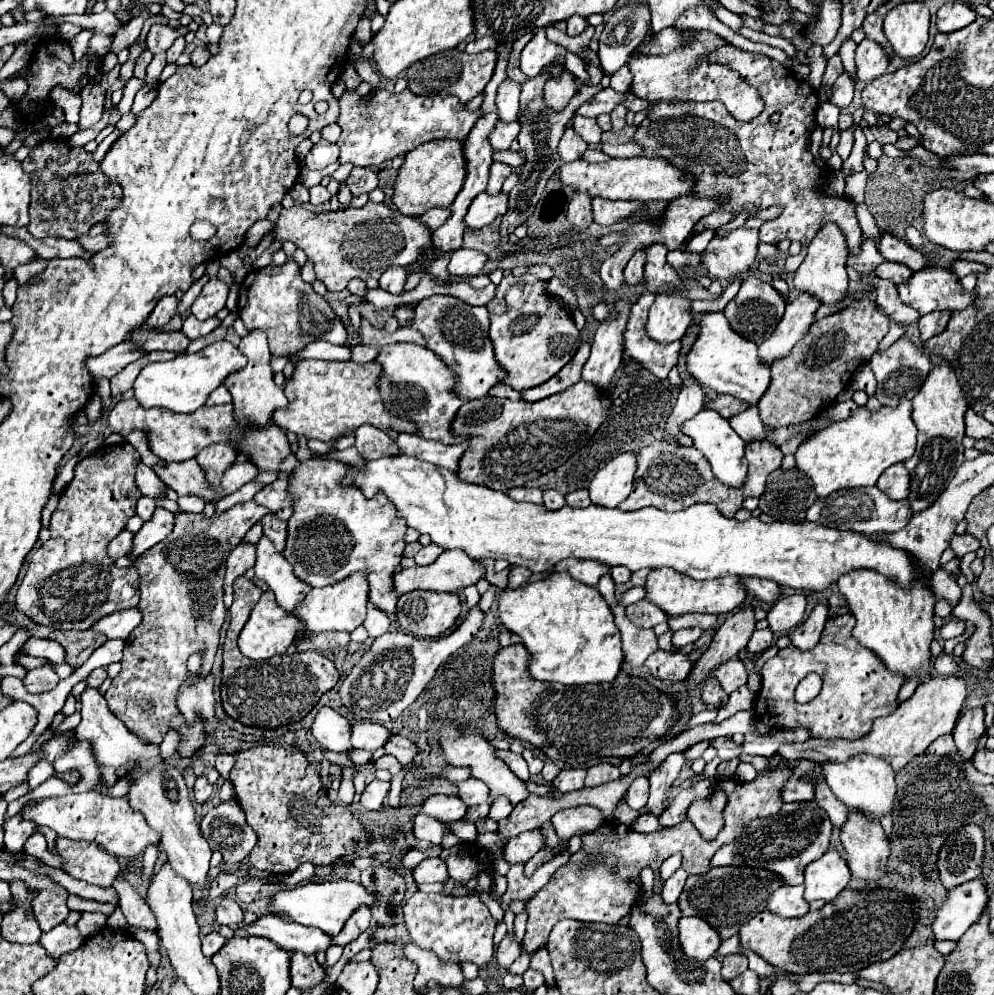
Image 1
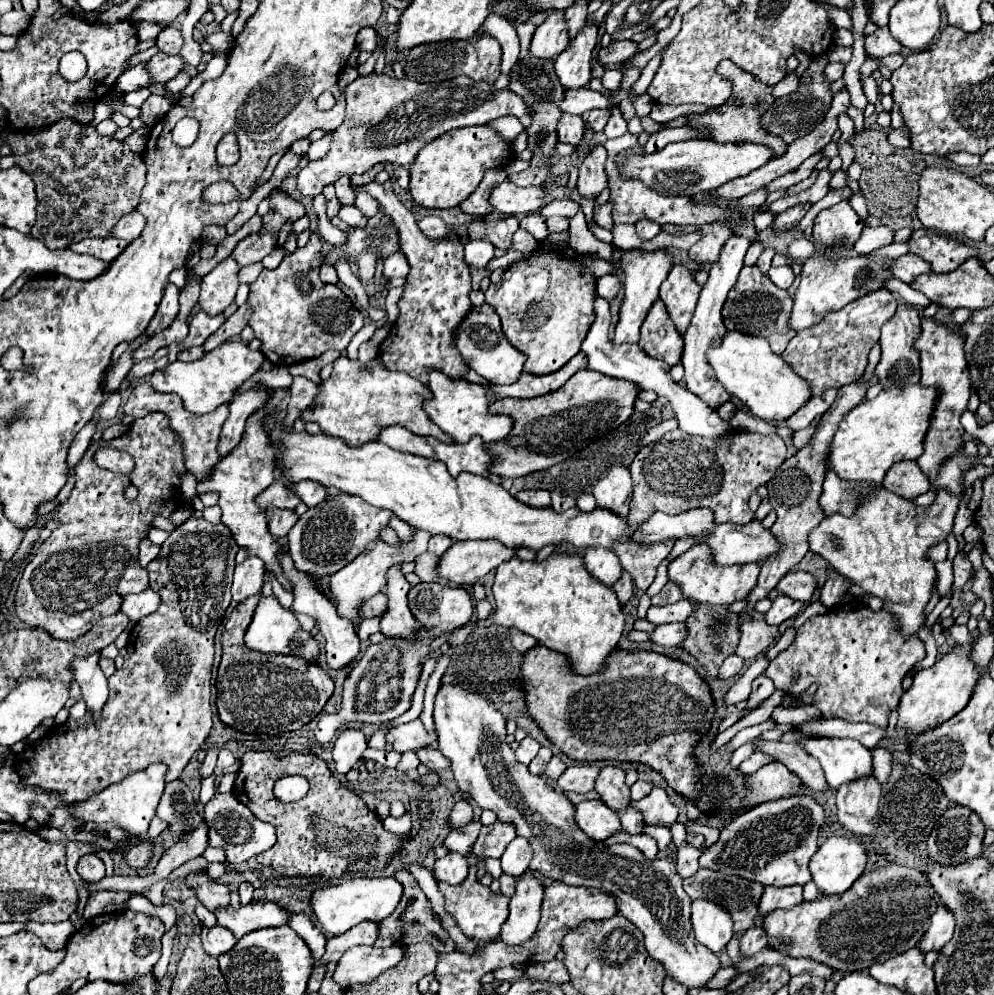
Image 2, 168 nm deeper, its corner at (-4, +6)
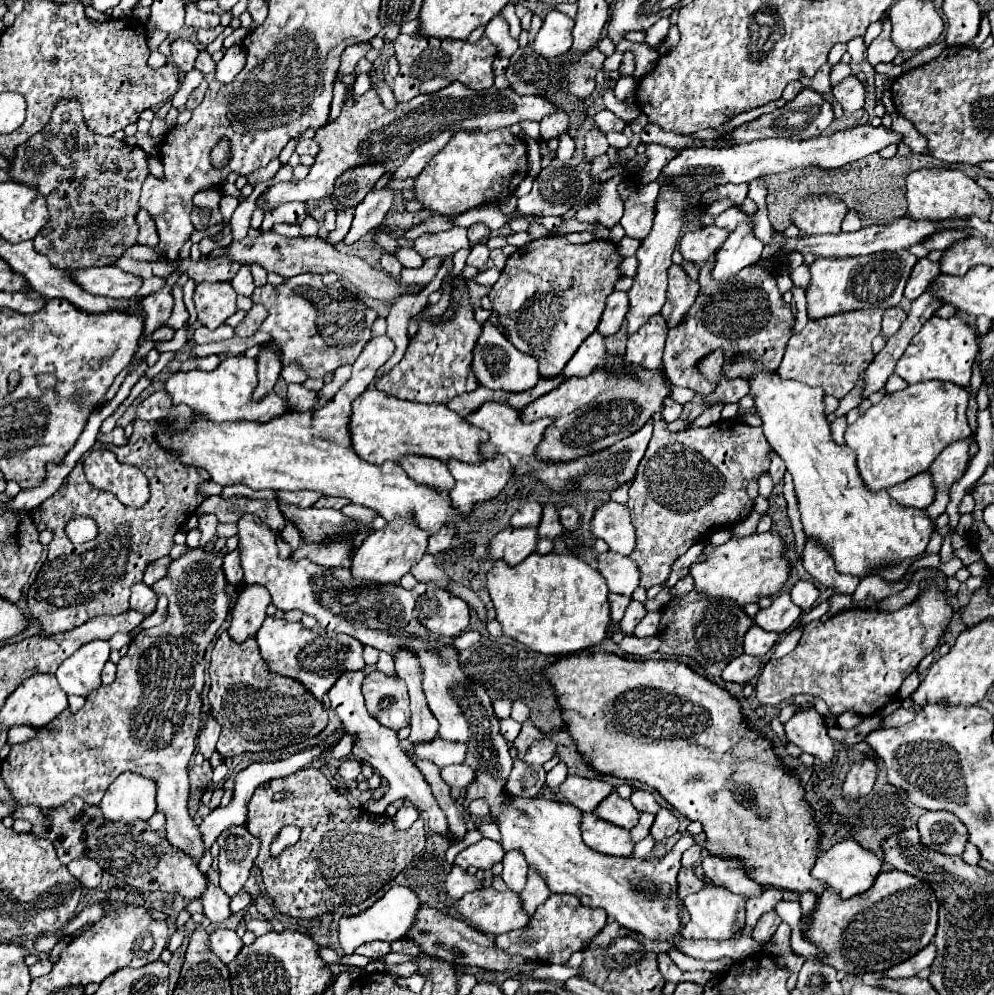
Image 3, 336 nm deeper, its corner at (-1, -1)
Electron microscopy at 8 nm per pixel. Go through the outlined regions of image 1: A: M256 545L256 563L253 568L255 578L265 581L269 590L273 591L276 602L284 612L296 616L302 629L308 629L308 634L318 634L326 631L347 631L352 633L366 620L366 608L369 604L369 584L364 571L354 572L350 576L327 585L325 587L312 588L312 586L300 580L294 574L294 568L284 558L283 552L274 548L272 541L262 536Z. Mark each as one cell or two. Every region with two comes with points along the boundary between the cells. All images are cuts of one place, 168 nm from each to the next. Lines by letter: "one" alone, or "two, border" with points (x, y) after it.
A: two, border (313, 588), (295, 607), (295, 615)

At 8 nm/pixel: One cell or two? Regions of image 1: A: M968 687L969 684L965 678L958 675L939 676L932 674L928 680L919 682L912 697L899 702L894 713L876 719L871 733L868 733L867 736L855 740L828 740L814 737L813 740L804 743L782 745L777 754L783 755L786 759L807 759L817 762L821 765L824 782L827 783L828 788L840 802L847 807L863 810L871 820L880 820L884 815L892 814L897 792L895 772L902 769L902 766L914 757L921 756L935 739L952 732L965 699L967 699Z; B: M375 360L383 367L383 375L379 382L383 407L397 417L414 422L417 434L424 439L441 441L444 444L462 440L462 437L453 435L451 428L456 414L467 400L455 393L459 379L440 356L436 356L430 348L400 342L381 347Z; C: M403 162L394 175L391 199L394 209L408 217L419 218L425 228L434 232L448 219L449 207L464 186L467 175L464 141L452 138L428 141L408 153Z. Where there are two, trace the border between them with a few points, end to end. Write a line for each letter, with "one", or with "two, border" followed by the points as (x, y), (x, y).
A: two, border (819, 763), (823, 760), (844, 761), (854, 754), (868, 753), (883, 758), (894, 772)
B: one
C: two, border (448, 208), (430, 208), (418, 217)

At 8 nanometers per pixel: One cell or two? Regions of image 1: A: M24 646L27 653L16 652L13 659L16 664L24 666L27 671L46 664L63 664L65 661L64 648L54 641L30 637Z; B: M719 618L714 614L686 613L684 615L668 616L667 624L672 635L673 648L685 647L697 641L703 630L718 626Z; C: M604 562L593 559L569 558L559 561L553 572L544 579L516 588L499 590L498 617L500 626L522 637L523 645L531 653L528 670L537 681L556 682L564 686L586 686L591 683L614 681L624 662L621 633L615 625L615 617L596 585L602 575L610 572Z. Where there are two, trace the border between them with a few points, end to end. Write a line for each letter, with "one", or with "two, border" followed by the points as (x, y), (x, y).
A: two, border (26, 653), (45, 657), (51, 663)
B: two, border (703, 629), (684, 627), (673, 632)
C: two, border (555, 570), (566, 571), (582, 583), (595, 587)

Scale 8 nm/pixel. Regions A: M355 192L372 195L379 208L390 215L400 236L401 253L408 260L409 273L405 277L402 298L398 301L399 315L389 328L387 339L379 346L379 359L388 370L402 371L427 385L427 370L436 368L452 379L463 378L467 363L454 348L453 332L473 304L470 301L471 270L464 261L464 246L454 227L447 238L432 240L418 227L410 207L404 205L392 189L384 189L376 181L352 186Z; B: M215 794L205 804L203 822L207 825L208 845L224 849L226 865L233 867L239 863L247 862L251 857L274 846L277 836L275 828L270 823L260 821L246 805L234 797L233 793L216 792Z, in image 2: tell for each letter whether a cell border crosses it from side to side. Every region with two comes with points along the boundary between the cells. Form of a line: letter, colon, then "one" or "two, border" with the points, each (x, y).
A: one
B: one

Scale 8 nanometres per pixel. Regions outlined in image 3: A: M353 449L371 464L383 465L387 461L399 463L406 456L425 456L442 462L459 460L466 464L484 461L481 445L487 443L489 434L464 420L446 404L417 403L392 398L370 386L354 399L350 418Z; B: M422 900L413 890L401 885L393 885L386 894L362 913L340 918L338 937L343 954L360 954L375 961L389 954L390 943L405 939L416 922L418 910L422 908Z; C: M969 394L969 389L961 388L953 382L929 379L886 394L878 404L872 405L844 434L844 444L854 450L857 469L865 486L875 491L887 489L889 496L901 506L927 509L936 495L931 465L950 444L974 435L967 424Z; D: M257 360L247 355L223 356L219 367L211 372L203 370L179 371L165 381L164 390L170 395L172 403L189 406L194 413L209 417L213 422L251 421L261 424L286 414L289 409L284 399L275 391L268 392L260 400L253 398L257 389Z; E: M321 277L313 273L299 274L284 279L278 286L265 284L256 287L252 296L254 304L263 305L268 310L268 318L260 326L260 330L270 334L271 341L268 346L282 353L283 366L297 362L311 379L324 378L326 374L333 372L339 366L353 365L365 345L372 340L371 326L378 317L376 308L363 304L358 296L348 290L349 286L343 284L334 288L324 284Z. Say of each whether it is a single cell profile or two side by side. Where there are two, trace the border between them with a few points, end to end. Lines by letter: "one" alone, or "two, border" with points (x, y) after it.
A: one
B: two, border (389, 943), (379, 940), (369, 941), (359, 945), (355, 951)
C: two, border (929, 471), (921, 471), (887, 489)
D: one
E: one

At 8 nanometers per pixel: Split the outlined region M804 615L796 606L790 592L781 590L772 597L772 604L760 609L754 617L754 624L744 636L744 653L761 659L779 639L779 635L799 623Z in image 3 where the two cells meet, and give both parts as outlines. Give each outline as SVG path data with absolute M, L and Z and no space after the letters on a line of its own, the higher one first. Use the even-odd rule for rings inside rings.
M781 590L778 595L772 597L772 604L769 607L760 609L755 614L754 623L763 630L781 634L799 623L802 615L803 610L795 605L790 592Z
M754 623L744 636L744 653L761 659L774 647L779 635L778 632L763 630Z

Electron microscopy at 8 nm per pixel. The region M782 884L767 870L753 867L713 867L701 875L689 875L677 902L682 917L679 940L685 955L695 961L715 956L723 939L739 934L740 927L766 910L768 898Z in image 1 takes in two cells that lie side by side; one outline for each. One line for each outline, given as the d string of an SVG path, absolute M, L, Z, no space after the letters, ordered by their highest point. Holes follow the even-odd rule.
M713 867L701 875L689 875L677 902L683 916L701 917L714 927L721 939L739 934L740 927L766 910L768 898L782 884L767 870L753 867Z
M696 916L680 918L679 940L685 955L695 961L706 961L715 956L723 941L714 927Z

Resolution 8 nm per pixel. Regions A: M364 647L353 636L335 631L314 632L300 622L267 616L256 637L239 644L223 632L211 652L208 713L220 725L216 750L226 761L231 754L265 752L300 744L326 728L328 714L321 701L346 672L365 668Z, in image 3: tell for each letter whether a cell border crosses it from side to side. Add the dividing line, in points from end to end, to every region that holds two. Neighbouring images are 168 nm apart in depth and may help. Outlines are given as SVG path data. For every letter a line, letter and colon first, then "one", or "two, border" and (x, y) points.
A: two, border (256, 637), (255, 640), (260, 656), (266, 666), (275, 673), (293, 677), (320, 701)

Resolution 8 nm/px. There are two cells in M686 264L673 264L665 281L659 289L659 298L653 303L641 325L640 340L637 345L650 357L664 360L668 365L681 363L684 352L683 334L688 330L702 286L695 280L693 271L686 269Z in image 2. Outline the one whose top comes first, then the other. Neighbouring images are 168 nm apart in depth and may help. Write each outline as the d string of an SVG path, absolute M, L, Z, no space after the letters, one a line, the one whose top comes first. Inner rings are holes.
M684 263L678 265L673 264L671 271L668 272L665 281L659 289L659 298L662 300L663 305L666 306L666 312L668 312L672 323L681 334L684 334L688 330L700 293L702 292L702 286L696 282L693 271L691 270L690 273L685 266L686 264Z
M660 298L653 303L642 322L637 345L650 357L664 360L670 366L681 363L683 334L677 331Z

